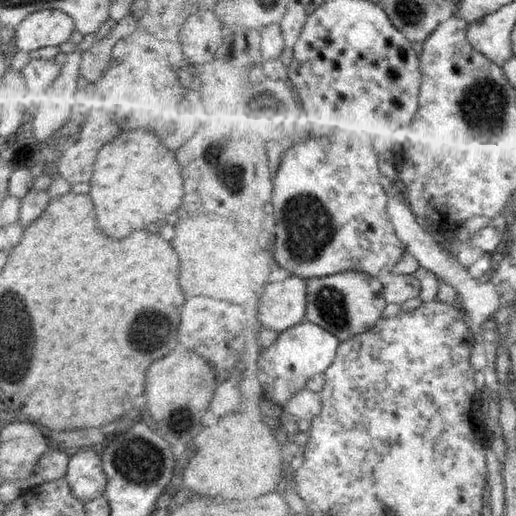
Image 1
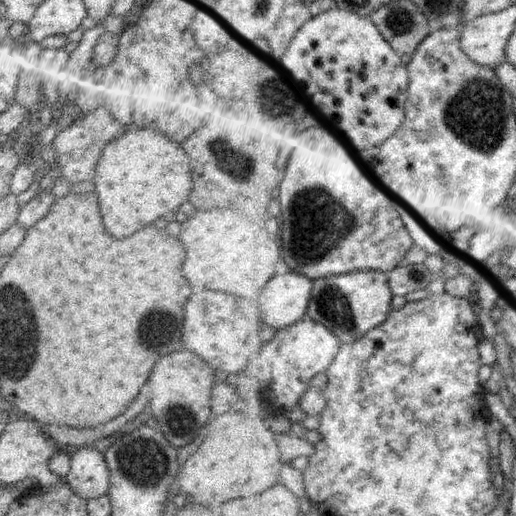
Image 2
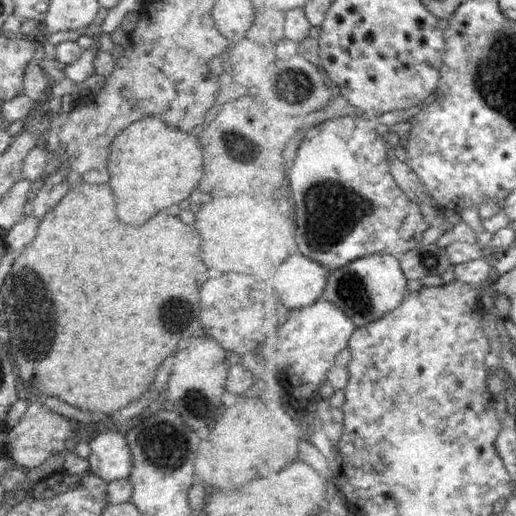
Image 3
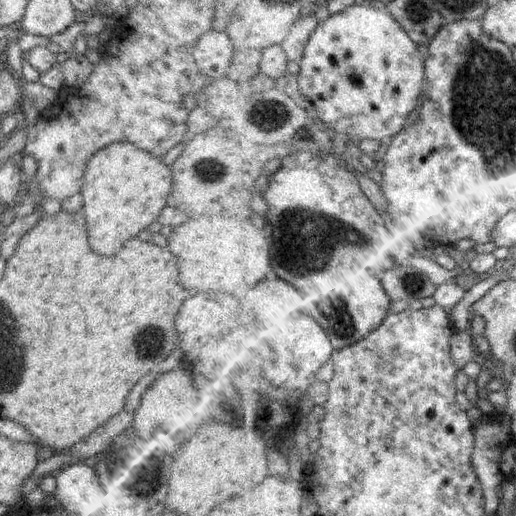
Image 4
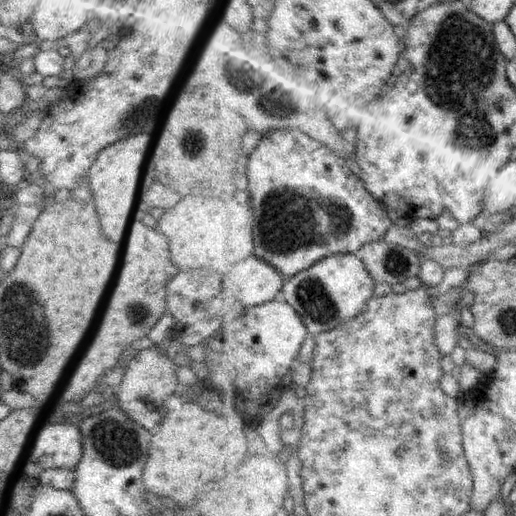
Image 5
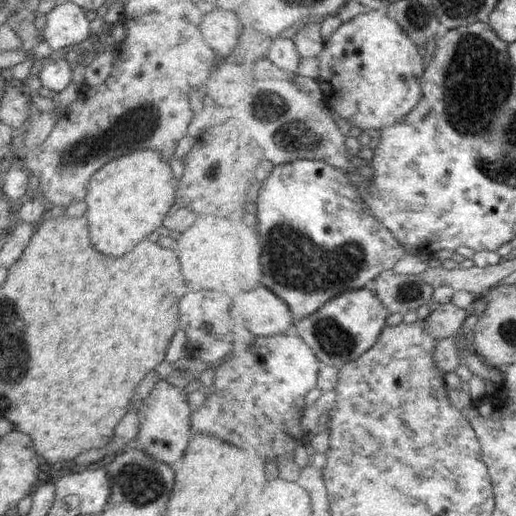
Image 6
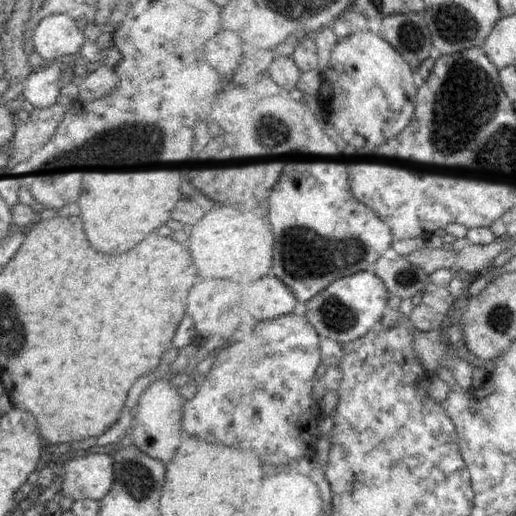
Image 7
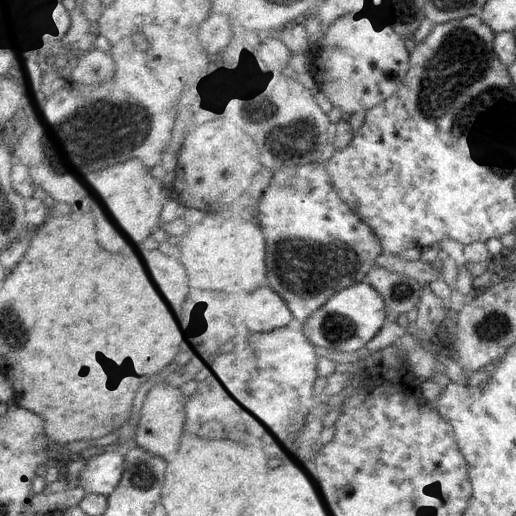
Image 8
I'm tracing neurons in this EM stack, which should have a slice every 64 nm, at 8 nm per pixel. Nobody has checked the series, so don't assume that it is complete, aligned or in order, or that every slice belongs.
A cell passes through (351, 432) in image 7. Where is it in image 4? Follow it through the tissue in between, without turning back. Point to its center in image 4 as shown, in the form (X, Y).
(396, 481)

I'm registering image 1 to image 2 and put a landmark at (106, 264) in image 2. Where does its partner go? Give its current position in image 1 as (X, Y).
(103, 269)

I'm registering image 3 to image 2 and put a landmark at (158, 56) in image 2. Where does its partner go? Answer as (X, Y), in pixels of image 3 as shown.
(176, 45)

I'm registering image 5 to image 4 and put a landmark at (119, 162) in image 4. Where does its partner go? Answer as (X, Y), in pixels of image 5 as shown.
(131, 148)

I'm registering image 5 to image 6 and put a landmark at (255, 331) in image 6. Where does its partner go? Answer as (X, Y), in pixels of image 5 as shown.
(244, 303)

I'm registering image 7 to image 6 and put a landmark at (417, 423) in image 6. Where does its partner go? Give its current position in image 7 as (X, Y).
(407, 414)

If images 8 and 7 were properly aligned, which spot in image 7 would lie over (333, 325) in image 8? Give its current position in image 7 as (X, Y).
(335, 313)

